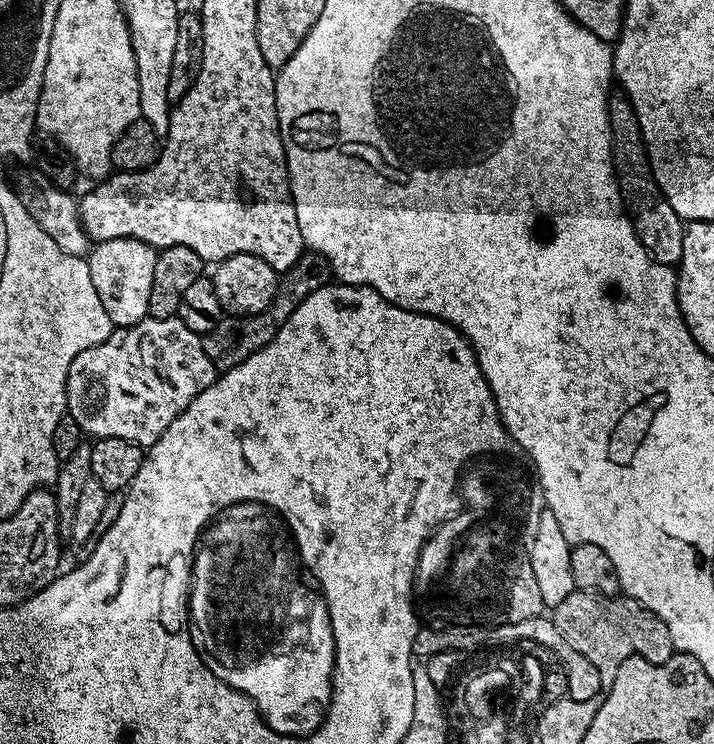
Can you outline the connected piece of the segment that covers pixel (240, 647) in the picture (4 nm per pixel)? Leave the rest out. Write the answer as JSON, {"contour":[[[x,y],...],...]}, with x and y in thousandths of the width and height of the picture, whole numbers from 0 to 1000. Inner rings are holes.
{"contour":[[[339,672],[333,677],[324,677],[286,711],[269,755],[266,823],[272,829],[273,843],[282,844],[282,849],[277,849],[277,870],[280,887],[287,895],[303,895],[303,884],[319,884],[319,895],[342,895],[342,901],[401,901],[401,903],[417,901],[420,903],[420,901],[434,901],[434,868],[440,868],[443,876],[448,876],[448,868],[459,868],[459,899],[471,898],[471,859],[465,851],[465,837],[455,823],[451,820],[445,823],[445,815],[450,812],[444,810],[443,796],[424,778],[415,780],[416,747],[417,742],[406,724],[405,711],[374,677],[357,677],[353,672]]]}

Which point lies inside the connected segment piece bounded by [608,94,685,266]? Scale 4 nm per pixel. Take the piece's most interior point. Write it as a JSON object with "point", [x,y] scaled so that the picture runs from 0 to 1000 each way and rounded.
{"point":[926,310]}

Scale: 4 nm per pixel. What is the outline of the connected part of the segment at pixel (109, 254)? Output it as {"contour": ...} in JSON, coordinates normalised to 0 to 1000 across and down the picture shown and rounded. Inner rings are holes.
{"contour":[[[155,319],[139,324],[125,337],[120,351],[126,374],[132,374],[132,390],[143,401],[143,417],[154,422],[154,433],[162,441],[181,441],[207,425],[210,379],[216,379],[216,352],[220,335],[188,319]]]}

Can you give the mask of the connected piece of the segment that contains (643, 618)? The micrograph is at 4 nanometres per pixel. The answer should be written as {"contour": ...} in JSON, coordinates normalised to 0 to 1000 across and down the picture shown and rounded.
{"contour":[[[811,793],[798,798],[793,809],[787,809],[772,824],[770,832],[779,844],[832,895],[838,895],[838,906],[847,922],[860,917],[860,906],[866,906],[866,895],[884,882],[898,882],[913,892],[931,892],[944,880],[944,867],[938,858],[938,847],[927,831],[917,828],[909,817],[902,816],[888,804],[873,798],[866,801],[839,801]]]}

